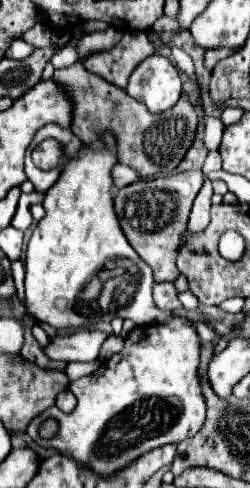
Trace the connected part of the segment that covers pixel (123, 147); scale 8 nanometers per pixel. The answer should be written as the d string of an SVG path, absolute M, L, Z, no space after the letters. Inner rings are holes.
M77 61L71 67L55 69L53 77L59 85L67 87L67 93L75 101L73 107L73 123L71 131L85 143L99 143L99 135L103 131L113 131L117 135L119 163L125 163L133 169L139 169L145 177L155 177L159 173L171 173L183 161L191 143L195 141L199 117L195 113L193 103L187 95L183 95L167 113L149 113L147 107L133 97L129 97L123 89L103 81L97 75L91 75Z

